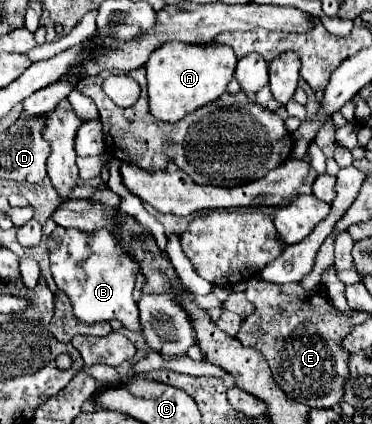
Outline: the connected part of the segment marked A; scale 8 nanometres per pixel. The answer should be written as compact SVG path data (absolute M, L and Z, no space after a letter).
M171 41L159 47L155 55L151 55L151 63L147 63L147 85L149 85L149 105L151 113L159 121L175 123L183 119L187 113L203 107L219 99L227 91L227 83L233 77L237 57L231 47L221 43L207 45L191 45Z

